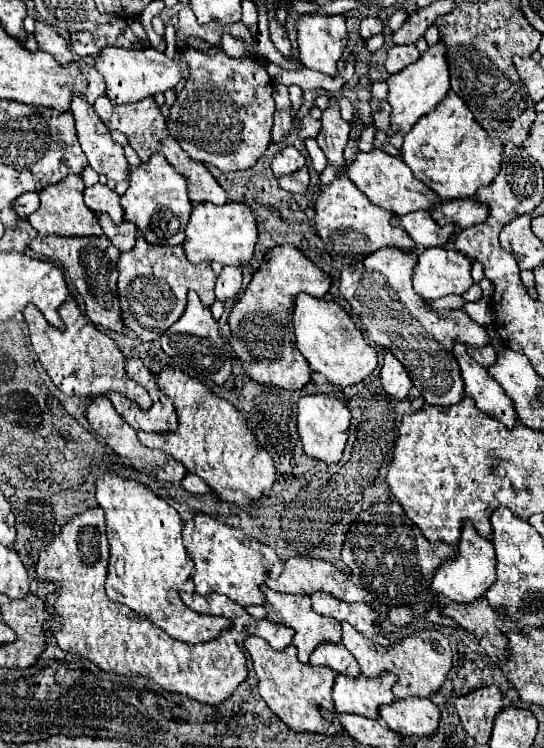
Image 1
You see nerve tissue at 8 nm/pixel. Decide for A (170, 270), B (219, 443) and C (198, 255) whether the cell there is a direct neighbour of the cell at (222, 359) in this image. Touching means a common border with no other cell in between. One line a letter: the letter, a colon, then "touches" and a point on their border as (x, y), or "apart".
A: touches (185, 308)
B: touches (189, 373)
C: apart

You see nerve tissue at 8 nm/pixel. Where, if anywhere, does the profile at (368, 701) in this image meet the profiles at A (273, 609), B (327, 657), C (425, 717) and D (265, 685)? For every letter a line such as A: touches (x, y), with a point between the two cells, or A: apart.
A: apart
B: touches (347, 675)
C: touches (382, 705)
D: touches (330, 692)

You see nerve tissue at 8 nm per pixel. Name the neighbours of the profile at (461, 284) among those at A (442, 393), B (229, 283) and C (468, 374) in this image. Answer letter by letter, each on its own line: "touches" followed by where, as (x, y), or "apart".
A: touches (412, 280)
B: apart
C: apart

